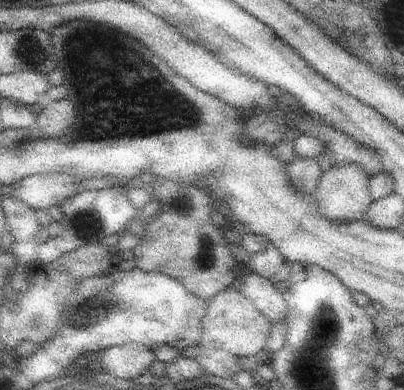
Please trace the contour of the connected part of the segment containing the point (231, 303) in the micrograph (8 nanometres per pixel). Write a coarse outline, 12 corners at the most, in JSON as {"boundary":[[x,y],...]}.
{"boundary":[[237,286],[209,300],[198,346],[237,357],[272,325]]}

